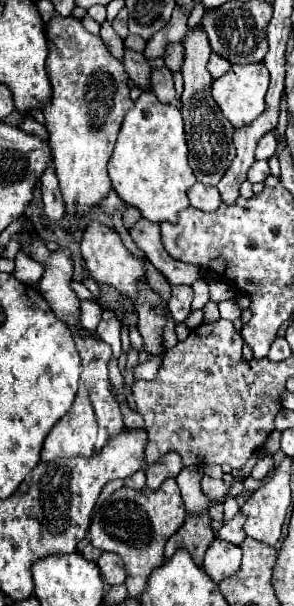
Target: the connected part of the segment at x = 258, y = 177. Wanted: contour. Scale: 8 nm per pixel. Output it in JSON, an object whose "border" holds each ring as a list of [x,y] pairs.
{"border":[[[254,161],[254,165],[248,169],[248,181],[250,183],[264,183],[264,179],[270,175],[268,161]]]}

